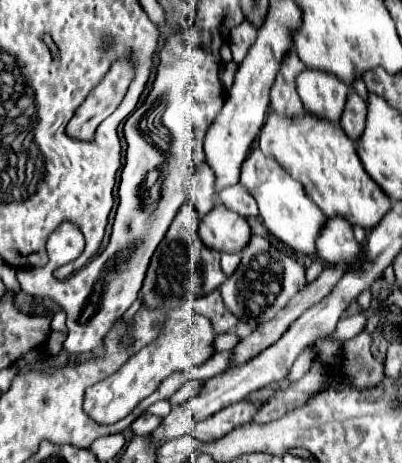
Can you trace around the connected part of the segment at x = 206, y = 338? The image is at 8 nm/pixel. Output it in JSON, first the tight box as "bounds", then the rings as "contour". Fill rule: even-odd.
{"bounds":[84,309,216,421],"contour":[[[172,309],[168,311],[168,321],[160,333],[160,337],[140,349],[136,355],[132,355],[114,375],[110,375],[106,381],[100,381],[92,385],[86,391],[84,399],[84,411],[94,419],[94,421],[120,421],[124,419],[144,397],[154,393],[154,389],[160,385],[164,377],[168,377],[174,371],[182,369],[192,369],[202,365],[214,355],[214,341],[216,333],[212,331],[210,319],[204,315],[194,313],[192,309]]]}

